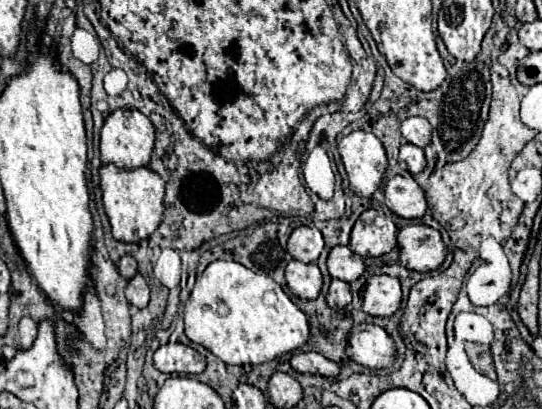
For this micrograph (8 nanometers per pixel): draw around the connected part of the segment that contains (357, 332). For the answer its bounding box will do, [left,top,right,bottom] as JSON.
[347,324,395,368]

